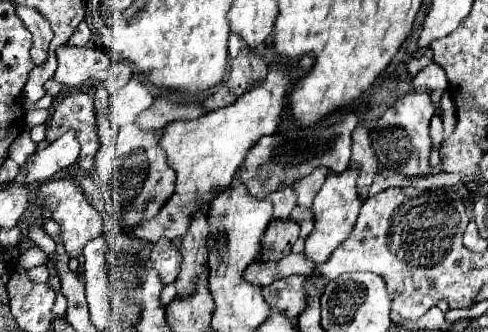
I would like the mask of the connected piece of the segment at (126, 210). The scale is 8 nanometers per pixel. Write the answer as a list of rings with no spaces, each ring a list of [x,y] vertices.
[[[136,125],[120,129],[116,137],[116,173],[110,179],[114,213],[120,221],[116,225],[116,231],[122,235],[130,235],[136,225],[156,217],[160,207],[168,201],[168,197],[172,197],[174,181],[176,175],[166,163],[166,155],[158,145],[158,135],[144,133]]]

